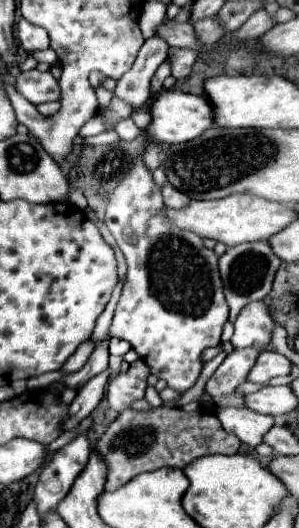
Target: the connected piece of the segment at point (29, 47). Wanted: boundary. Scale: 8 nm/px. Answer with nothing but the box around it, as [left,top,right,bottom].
[17,20,49,52]

